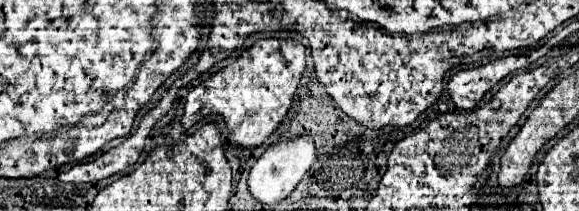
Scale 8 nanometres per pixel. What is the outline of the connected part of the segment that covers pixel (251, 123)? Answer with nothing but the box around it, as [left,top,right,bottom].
[181,38,305,148]

